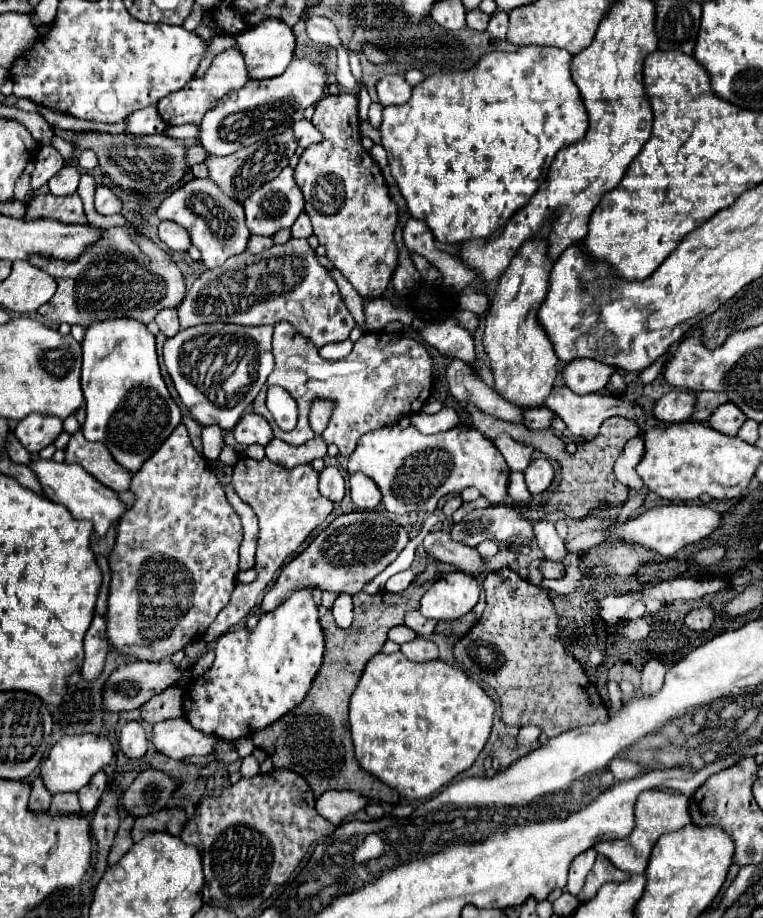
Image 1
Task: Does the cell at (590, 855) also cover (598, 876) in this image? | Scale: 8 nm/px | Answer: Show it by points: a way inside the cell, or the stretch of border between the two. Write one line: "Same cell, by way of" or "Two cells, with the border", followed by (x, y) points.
Two cells, with the border (577, 896), (583, 889), (586, 877), (594, 868), (597, 855)

